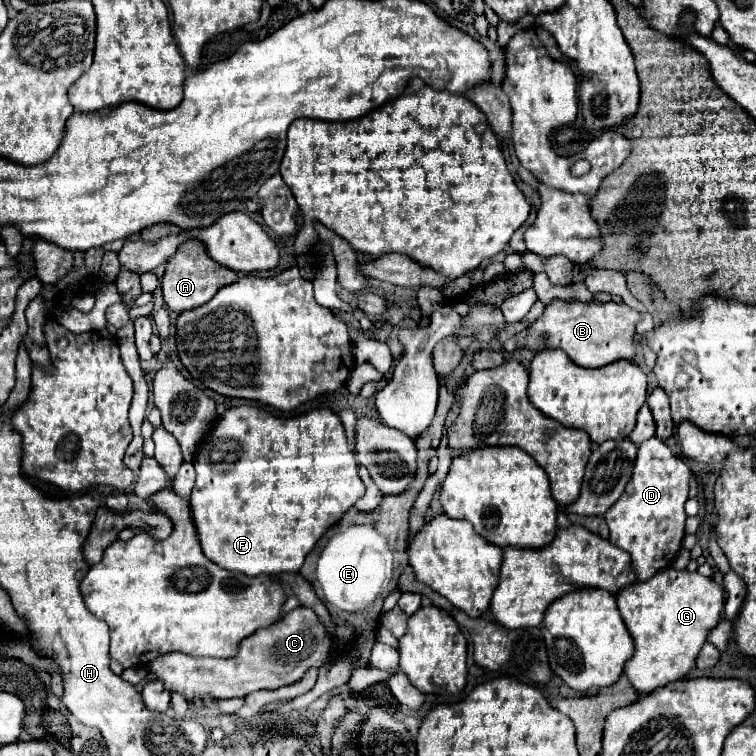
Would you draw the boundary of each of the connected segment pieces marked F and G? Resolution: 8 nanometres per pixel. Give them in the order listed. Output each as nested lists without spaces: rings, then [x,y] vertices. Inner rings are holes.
[[[256,406],[228,408],[204,440],[208,442],[202,442],[194,458],[196,486],[190,506],[204,554],[230,572],[242,572],[246,576],[298,572],[316,542],[366,492],[342,422],[330,408],[310,410],[296,418],[276,418]]]
[[[666,568],[646,582],[630,584],[630,588],[618,592],[616,602],[636,646],[632,658],[624,664],[624,674],[638,692],[650,694],[690,672],[708,630],[720,620],[724,590],[698,572]]]

